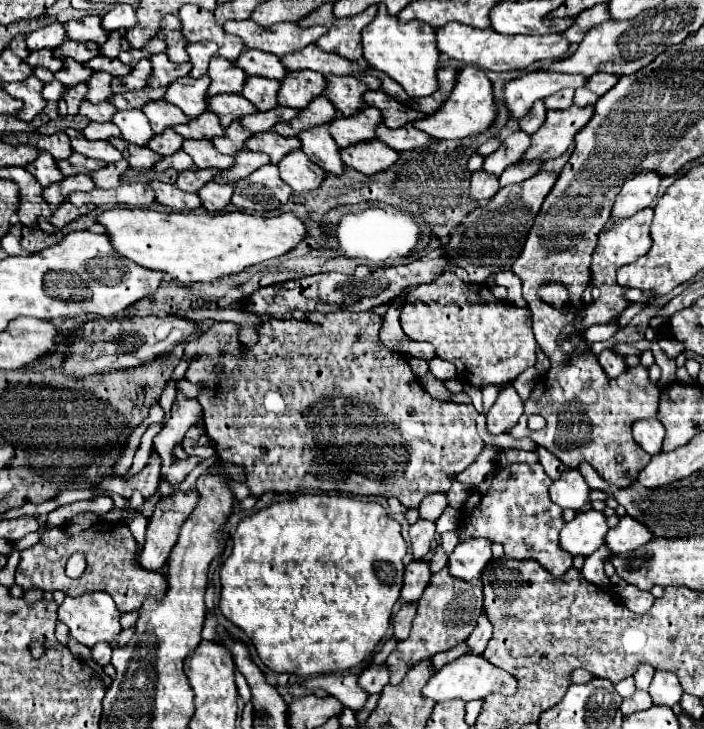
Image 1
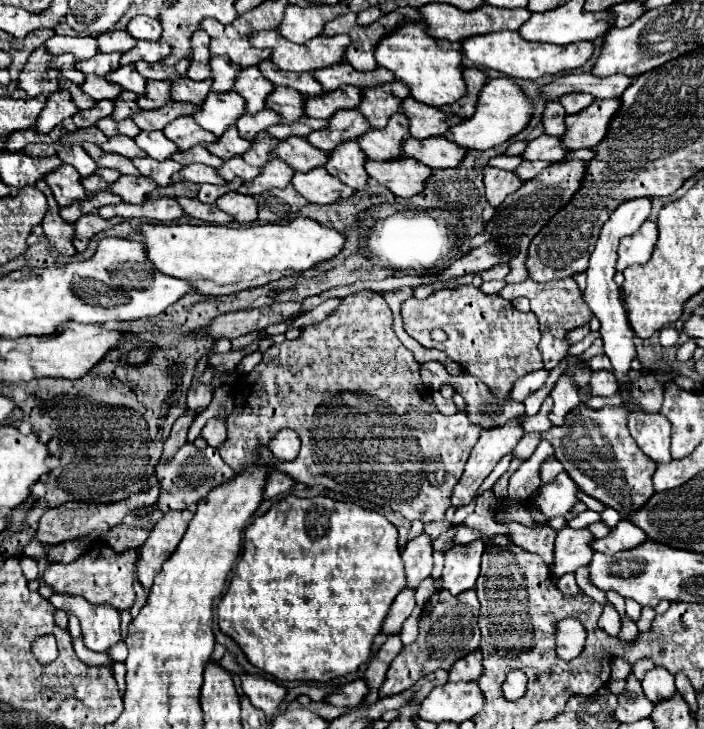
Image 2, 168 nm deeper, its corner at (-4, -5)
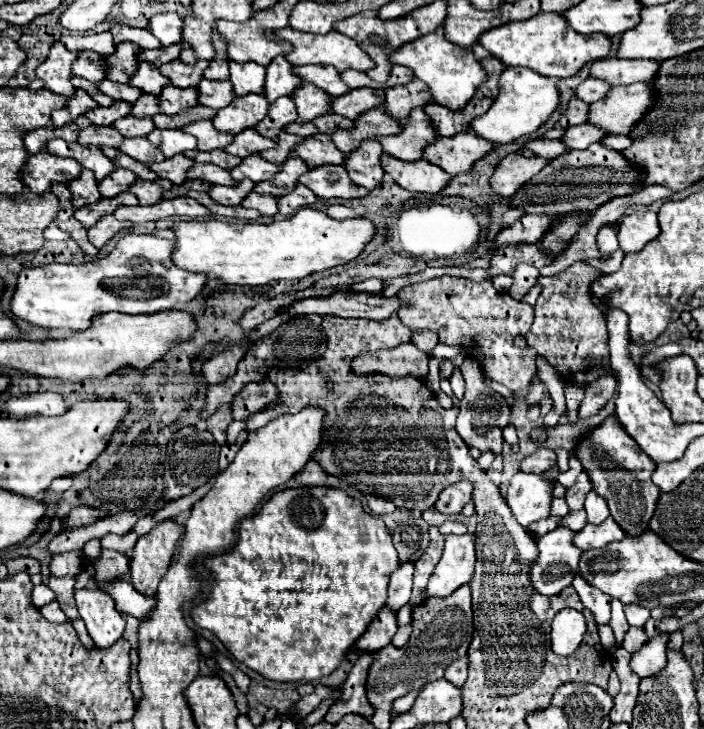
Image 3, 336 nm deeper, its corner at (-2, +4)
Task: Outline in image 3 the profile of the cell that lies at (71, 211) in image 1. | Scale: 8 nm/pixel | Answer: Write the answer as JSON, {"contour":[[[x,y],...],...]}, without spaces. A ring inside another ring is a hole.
{"contour":[[[106,215],[104,219],[100,219],[100,223],[92,229],[88,229],[88,239],[92,241],[94,247],[104,247],[118,231],[122,229],[130,229],[132,223],[124,223],[124,221],[118,221],[114,219],[114,215]]]}

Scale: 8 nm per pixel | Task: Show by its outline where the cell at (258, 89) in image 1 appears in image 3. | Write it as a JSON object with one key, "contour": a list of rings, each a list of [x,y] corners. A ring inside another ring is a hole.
{"contour":[[[304,83],[304,87],[300,87],[300,91],[296,91],[296,95],[292,95],[296,107],[298,107],[298,115],[300,121],[308,123],[320,115],[328,115],[332,113],[332,97],[322,91],[320,87],[316,87],[314,83]]]}

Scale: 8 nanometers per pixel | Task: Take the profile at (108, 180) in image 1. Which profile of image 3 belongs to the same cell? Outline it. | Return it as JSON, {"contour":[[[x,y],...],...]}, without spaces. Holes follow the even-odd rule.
{"contour":[[[138,179],[136,187],[132,187],[132,193],[138,197],[140,205],[156,205],[162,199],[164,189],[158,183],[154,183],[154,181]]]}

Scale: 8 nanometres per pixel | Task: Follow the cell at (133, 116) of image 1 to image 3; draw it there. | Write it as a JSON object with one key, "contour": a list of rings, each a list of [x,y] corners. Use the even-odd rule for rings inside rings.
{"contour":[[[154,129],[146,139],[156,145],[164,153],[164,157],[174,157],[184,151],[196,151],[196,139],[180,129]]]}

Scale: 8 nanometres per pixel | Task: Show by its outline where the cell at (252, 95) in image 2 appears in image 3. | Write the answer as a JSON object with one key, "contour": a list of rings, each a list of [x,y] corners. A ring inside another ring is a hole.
{"contour":[[[276,57],[274,63],[268,65],[266,69],[266,99],[272,103],[276,101],[278,97],[284,97],[284,95],[292,95],[294,89],[298,89],[300,85],[304,85],[304,79],[300,79],[294,71],[292,71],[292,63],[286,61],[286,57]]]}

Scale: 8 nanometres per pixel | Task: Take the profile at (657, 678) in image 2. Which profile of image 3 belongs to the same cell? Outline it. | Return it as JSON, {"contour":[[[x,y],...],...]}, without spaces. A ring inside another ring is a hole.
{"contour":[[[660,633],[652,639],[648,639],[636,653],[632,653],[630,669],[638,677],[656,675],[664,669],[666,663],[666,645],[668,645],[668,633]]]}

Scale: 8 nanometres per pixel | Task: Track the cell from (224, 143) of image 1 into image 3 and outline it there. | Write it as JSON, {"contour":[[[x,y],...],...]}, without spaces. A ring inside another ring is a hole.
{"contour":[[[284,131],[284,135],[280,135],[280,139],[278,139],[276,149],[264,151],[264,159],[268,159],[270,163],[276,163],[276,165],[282,165],[288,157],[292,157],[294,147],[300,145],[302,141],[304,141],[304,137],[300,137],[300,135],[290,135],[290,133]]]}

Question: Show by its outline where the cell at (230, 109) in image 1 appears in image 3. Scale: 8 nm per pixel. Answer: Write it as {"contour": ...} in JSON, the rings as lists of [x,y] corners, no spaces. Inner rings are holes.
{"contour":[[[290,97],[288,99],[276,99],[276,103],[270,105],[268,119],[264,119],[264,123],[260,123],[260,127],[256,127],[256,131],[264,137],[278,139],[280,131],[288,123],[296,123],[296,121],[298,121],[298,113],[296,113],[294,101]]]}

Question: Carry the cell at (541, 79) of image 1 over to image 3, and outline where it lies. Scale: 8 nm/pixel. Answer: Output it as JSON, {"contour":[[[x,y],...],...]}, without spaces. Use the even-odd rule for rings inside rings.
{"contour":[[[602,59],[590,67],[596,79],[608,79],[612,85],[630,85],[638,81],[652,81],[658,75],[660,61],[654,59]]]}

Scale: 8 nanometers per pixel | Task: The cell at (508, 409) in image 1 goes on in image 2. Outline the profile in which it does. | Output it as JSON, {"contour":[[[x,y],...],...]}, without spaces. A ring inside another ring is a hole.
{"contour":[[[512,418],[504,426],[482,430],[480,440],[476,442],[476,446],[466,462],[466,470],[452,492],[452,506],[470,504],[470,500],[474,498],[482,480],[494,470],[496,462],[502,456],[506,456],[514,450],[514,446],[522,438],[522,434],[524,434],[524,430],[522,430],[522,424],[518,422],[518,418]]]}

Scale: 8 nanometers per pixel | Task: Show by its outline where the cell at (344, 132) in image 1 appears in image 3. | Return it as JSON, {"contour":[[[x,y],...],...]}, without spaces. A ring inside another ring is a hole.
{"contour":[[[418,107],[408,117],[408,123],[404,125],[404,131],[400,135],[392,135],[388,139],[378,139],[384,147],[384,151],[392,157],[404,159],[404,161],[418,161],[424,157],[424,149],[438,139],[438,133],[428,119],[426,111]]]}

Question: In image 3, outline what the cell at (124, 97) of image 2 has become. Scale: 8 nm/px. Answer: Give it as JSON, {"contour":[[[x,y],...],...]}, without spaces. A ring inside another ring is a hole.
{"contour":[[[144,93],[142,99],[138,99],[138,101],[134,103],[134,107],[132,107],[132,115],[134,115],[134,117],[140,117],[140,119],[144,119],[144,117],[154,117],[154,115],[158,115],[158,113],[162,113],[162,109],[160,109],[160,99],[158,99],[156,95],[148,95],[148,93]]]}

